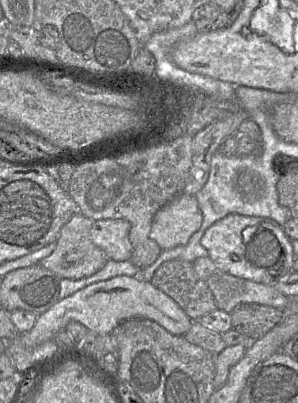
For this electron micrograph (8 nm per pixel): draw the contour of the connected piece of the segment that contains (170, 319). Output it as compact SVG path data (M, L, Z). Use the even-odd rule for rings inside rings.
M116 276L105 281L92 283L71 296L60 299L46 312L37 316L31 330L21 334L21 341L34 347L51 340L56 333L65 329L69 322L76 321L98 335L110 334L121 322L132 318L152 320L173 335L183 336L193 321L168 295L139 276Z

